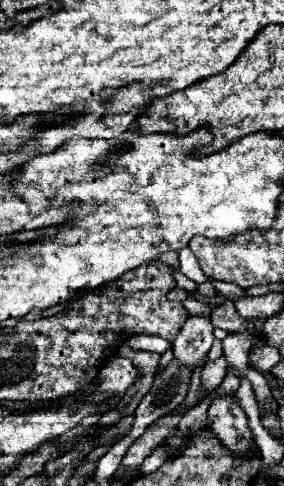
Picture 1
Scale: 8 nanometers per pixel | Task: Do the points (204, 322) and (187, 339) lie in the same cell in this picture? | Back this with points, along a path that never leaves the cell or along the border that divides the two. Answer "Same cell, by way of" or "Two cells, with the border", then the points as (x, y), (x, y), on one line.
Same cell, by way of (193, 331)

